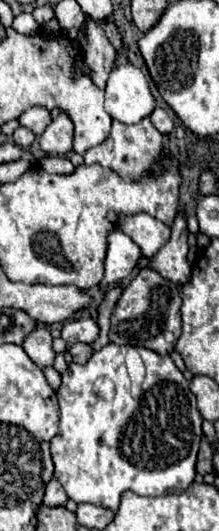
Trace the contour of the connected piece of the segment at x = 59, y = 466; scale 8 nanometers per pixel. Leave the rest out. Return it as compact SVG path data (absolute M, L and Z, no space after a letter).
M107 344L95 352L85 366L69 364L63 374L63 384L57 390L59 398L59 434L51 440L51 456L55 462L55 478L65 488L73 502L87 502L103 508L119 508L121 494L131 490L139 496L163 496L185 492L193 478L193 466L197 462L201 432L201 414L197 412L195 396L189 390L189 382L181 370L173 364L171 356L161 356L147 348L137 348L143 366L145 380L141 384L141 398L131 396L131 380L125 366L125 354L129 346Z

